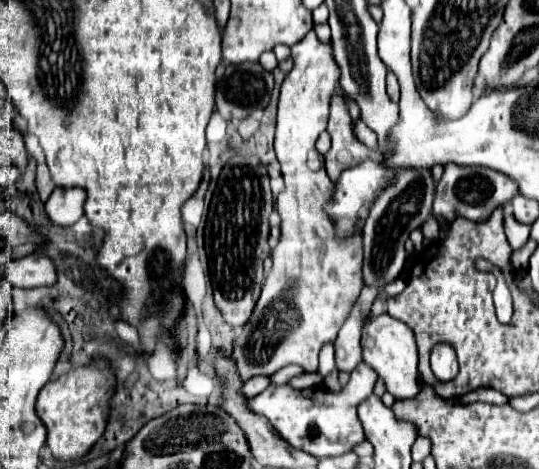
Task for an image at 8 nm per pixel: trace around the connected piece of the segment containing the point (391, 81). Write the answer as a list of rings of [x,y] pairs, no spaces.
[[[388,72],[386,76],[386,90],[388,90],[388,96],[392,102],[398,102],[400,100],[400,88],[398,88],[398,80],[392,72]]]

